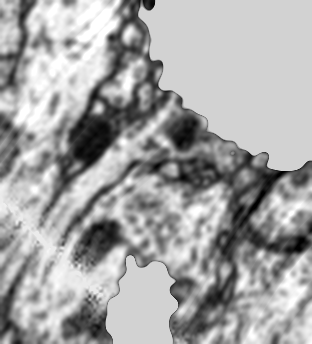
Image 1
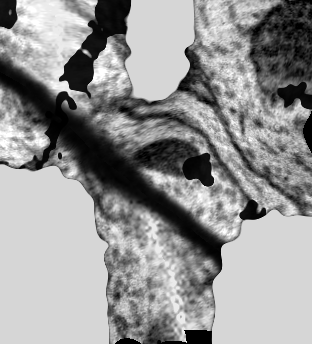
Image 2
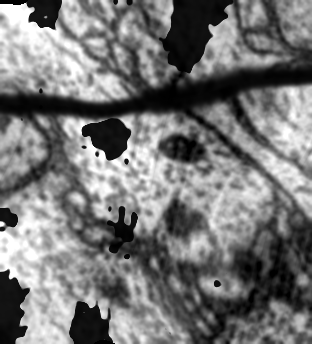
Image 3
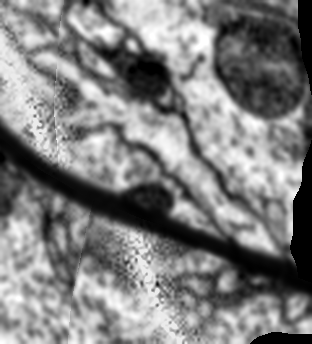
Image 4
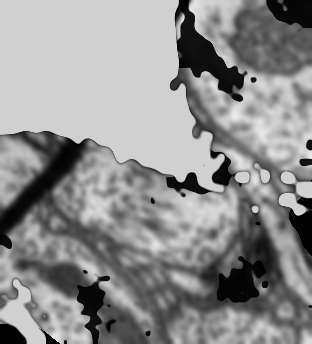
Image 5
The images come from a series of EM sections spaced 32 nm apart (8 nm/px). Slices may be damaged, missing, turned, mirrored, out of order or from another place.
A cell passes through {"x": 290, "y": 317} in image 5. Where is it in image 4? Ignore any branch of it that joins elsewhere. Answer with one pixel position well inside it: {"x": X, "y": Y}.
{"x": 297, "y": 303}

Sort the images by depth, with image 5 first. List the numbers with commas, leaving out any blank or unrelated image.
5, 3, 2, 1, 4

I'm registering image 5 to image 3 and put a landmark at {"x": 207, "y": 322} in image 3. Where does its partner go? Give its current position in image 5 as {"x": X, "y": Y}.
{"x": 171, "y": 307}

